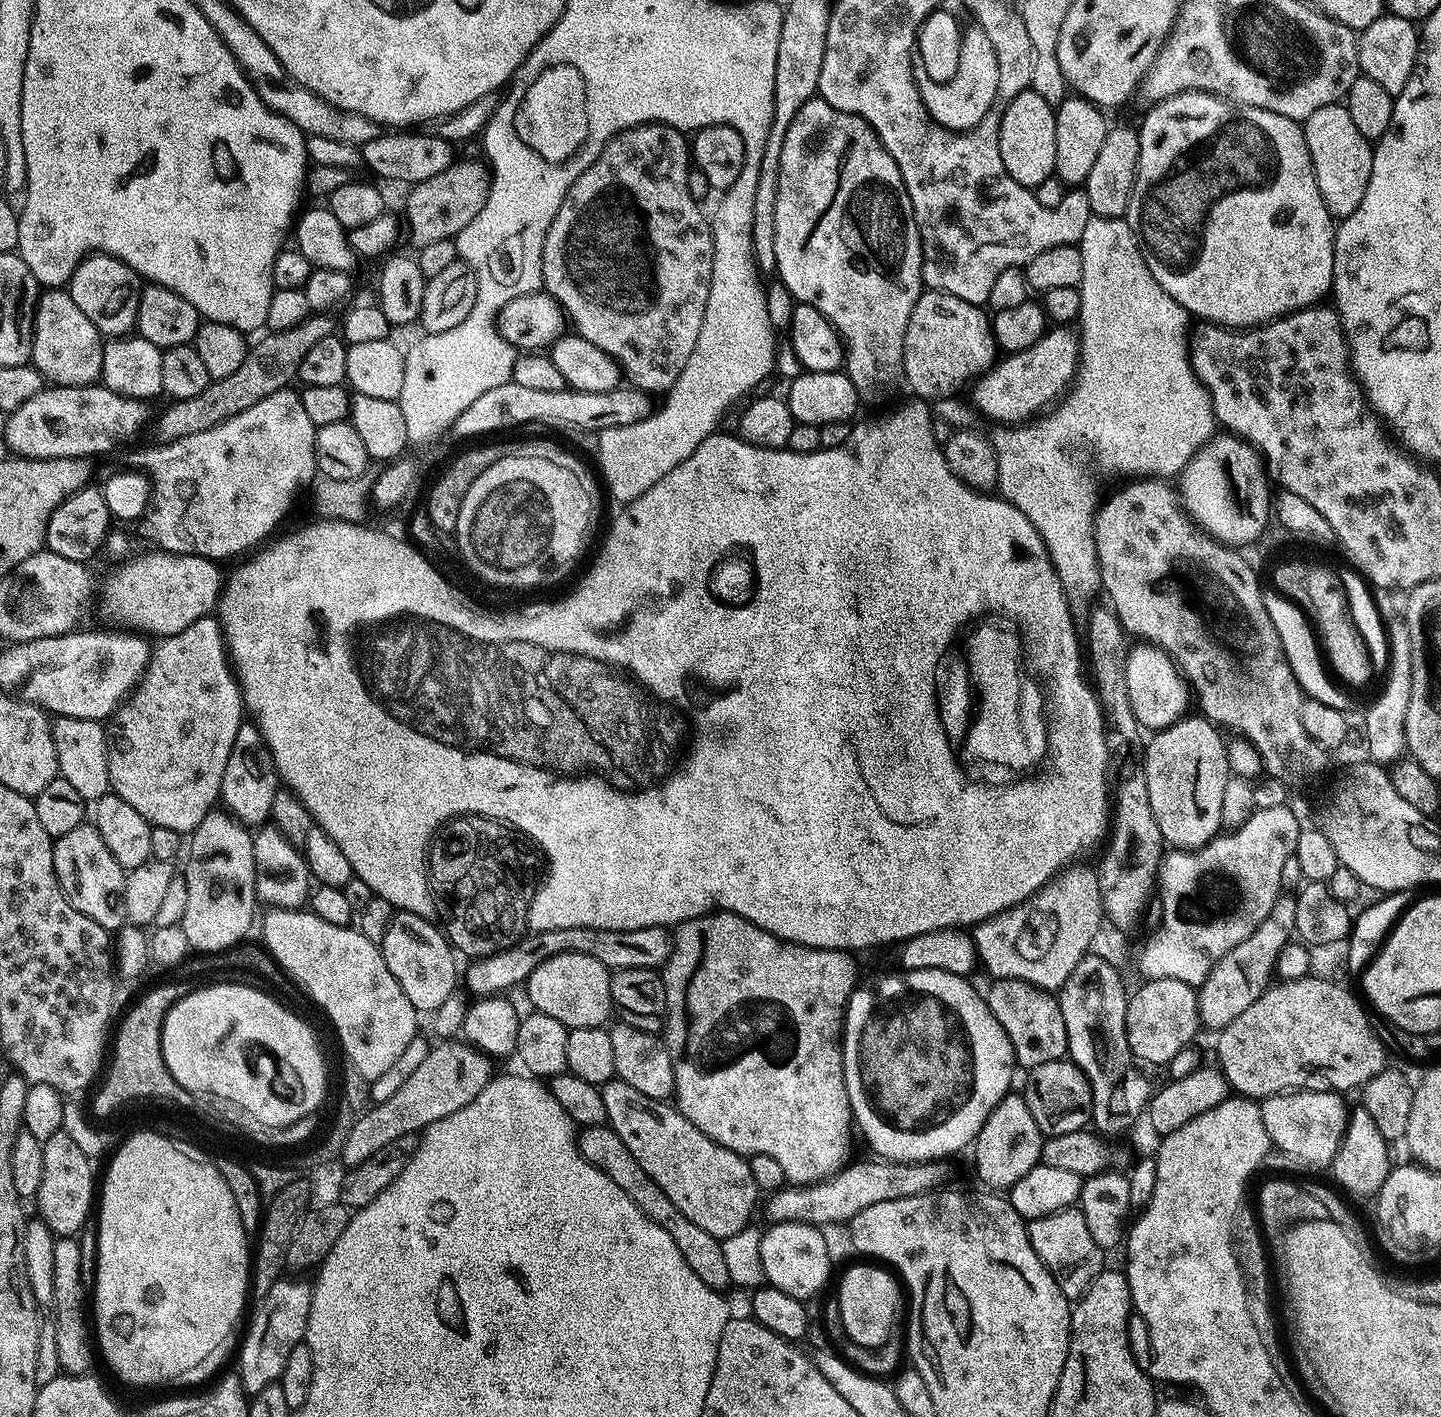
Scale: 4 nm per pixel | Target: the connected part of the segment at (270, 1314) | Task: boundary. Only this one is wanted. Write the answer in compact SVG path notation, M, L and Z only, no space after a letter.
M281 1278L259 1301L260 1309L257 1310L256 1317L248 1328L248 1337L240 1348L238 1375L245 1392L255 1394L279 1381L290 1350L304 1340L311 1297L312 1284L309 1281Z

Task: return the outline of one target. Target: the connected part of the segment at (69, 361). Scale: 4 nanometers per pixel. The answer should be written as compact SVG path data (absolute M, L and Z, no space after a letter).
M48 290L34 305L31 367L61 388L87 388L100 380L104 344L100 331L70 298L67 290Z

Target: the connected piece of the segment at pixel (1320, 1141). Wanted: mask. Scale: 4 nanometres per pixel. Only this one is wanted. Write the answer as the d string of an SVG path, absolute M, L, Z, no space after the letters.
M1293 1090L1279 1092L1276 1096L1265 1096L1259 1101L1262 1122L1266 1126L1266 1134L1272 1139L1277 1149L1281 1148L1288 1156L1297 1156L1308 1164L1331 1165L1336 1156L1338 1146L1344 1137L1350 1115L1349 1105L1344 1105L1345 1097L1338 1092L1306 1092Z

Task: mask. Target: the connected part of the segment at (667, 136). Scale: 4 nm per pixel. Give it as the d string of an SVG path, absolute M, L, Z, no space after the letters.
M640 124L637 128L612 137L600 149L596 161L572 183L554 222L544 234L544 283L543 291L553 296L564 309L565 317L582 338L594 342L606 354L619 360L623 375L630 379L631 387L649 394L667 393L672 383L680 376L686 358L696 345L700 327L704 321L704 307L708 301L708 280L712 277L712 234L709 221L700 213L692 188L688 185L688 164L690 168L690 140L680 129L669 124Z

